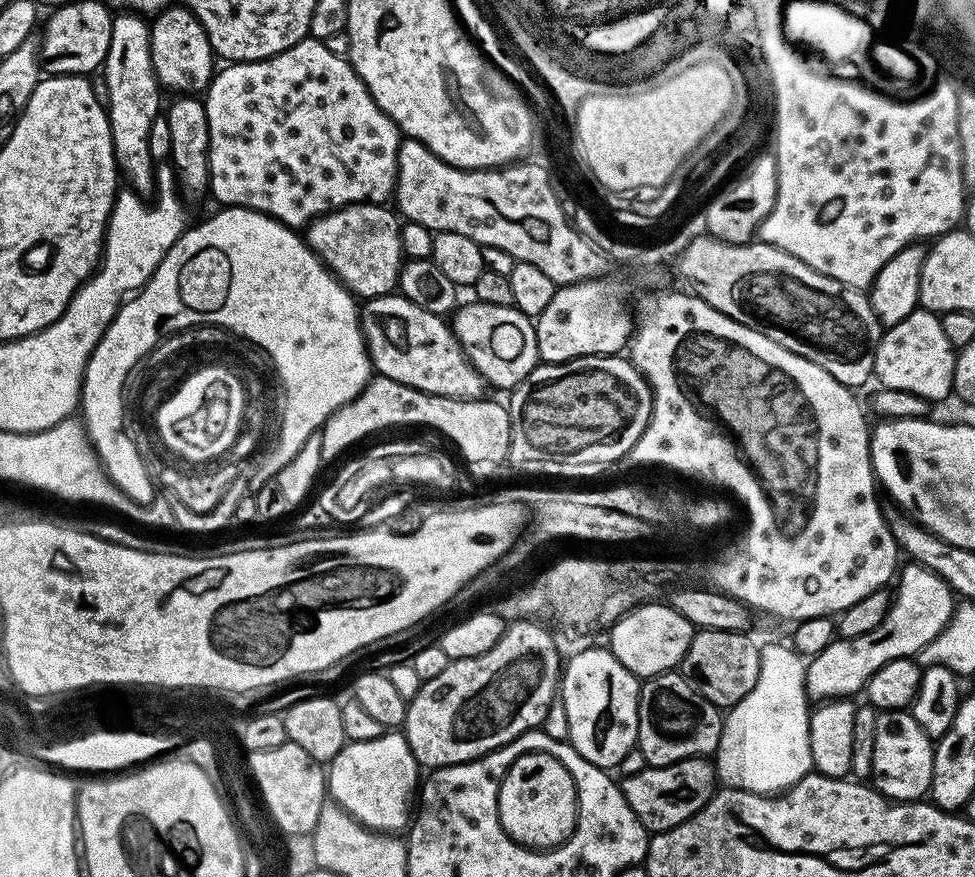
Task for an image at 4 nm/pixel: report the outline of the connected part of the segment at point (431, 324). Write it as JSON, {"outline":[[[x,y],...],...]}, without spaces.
{"outline":[[[401,294],[371,299],[370,306],[379,320],[380,336],[390,346],[390,350],[371,353],[373,369],[379,375],[450,398],[479,399],[485,393],[484,378],[443,317],[431,314]]]}

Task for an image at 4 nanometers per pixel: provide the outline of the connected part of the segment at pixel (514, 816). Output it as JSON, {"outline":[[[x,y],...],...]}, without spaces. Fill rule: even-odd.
{"outline":[[[551,751],[526,752],[516,757],[499,781],[499,822],[513,841],[526,848],[547,850],[560,847],[572,836],[579,815],[576,783]]]}

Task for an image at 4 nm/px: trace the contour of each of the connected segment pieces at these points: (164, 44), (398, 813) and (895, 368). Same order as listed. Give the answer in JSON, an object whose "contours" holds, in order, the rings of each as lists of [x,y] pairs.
{"contours":[[[[172,4],[153,17],[150,27],[151,59],[159,83],[178,94],[203,93],[215,73],[216,60],[208,35],[197,17],[183,5]]],[[[388,730],[370,742],[345,743],[344,749],[327,765],[326,792],[331,799],[332,796],[336,799],[333,800],[335,807],[343,808],[349,816],[353,816],[365,828],[370,828],[372,831],[381,834],[400,834],[405,831],[410,820],[410,809],[414,804],[414,793],[418,788],[416,771],[418,771],[416,755],[410,750],[407,738],[399,731]]],[[[913,310],[897,324],[885,327],[879,340],[880,345],[874,351],[875,359],[879,363],[881,360],[885,370],[900,380],[899,387],[903,391],[925,396],[930,402],[943,400],[953,391],[957,349],[952,347],[950,338],[946,338],[946,330],[942,330],[937,313]]]]}

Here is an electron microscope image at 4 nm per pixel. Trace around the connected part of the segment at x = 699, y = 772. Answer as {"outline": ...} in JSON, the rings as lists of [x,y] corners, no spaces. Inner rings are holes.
{"outline":[[[688,756],[685,760],[676,760],[673,764],[656,764],[653,768],[644,768],[641,772],[632,772],[625,780],[622,780],[624,797],[628,805],[634,810],[634,814],[639,818],[649,833],[665,832],[682,822],[686,822],[706,802],[710,802],[712,793],[717,791],[718,777],[716,769],[711,759],[703,760],[700,756]]]}

